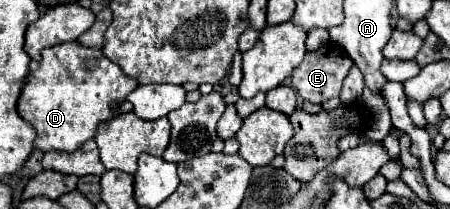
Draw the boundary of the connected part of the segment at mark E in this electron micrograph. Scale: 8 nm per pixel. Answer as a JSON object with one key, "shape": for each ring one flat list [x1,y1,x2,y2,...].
{"shape":[[322,45,316,51,308,51,304,61,294,69,292,85,302,99,312,101,312,103,324,103,326,99,338,97,342,81,348,75,350,65,352,65,352,61,342,49,338,49,336,45]]}

